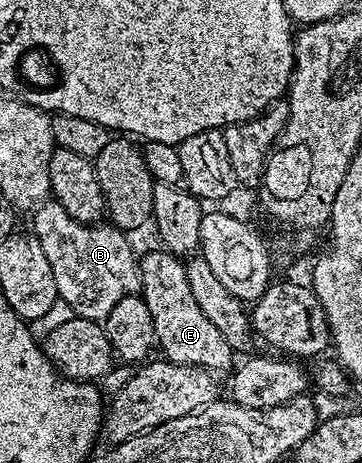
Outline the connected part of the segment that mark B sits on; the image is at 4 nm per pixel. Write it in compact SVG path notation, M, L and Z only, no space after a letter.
M53 199L43 201L33 210L32 216L32 232L40 239L40 247L44 247L61 304L66 304L73 316L105 322L120 299L139 292L140 261L136 253L134 257L134 249L126 238L129 236L123 230L109 223L97 227L80 223Z

